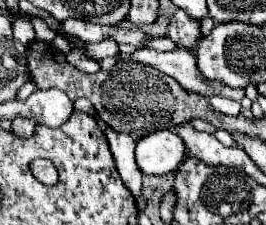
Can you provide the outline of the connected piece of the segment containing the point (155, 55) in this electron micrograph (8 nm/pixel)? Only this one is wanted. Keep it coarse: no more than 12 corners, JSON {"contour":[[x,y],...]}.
{"contour":[[144,48],[130,58],[172,76],[188,92],[238,102],[242,88],[206,80],[186,48]]}

